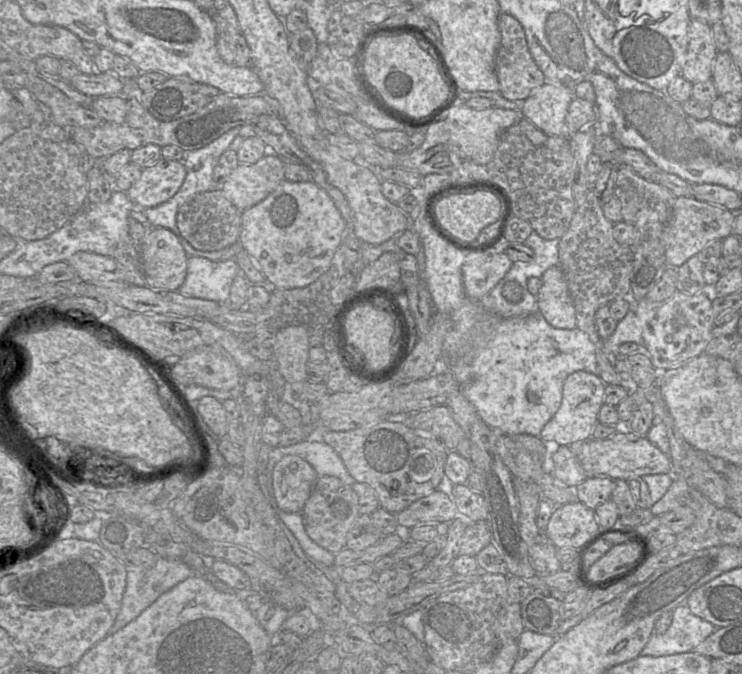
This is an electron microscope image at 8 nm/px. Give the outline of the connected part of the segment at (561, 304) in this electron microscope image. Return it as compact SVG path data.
M559 266L550 267L541 280L542 286L536 296L538 312L555 328L577 328L575 307L562 269Z

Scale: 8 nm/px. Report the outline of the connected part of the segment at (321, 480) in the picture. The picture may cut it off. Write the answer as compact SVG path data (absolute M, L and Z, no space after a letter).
M321 476L317 479L301 515L309 537L322 548L336 554L345 548L347 533L360 516L357 494L351 485L339 478Z

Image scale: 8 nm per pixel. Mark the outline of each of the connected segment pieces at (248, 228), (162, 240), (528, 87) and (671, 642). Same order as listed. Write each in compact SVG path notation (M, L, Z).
M282 181L258 204L242 211L239 242L277 289L303 288L334 263L346 222L329 194L313 181Z
M153 227L140 246L146 286L178 291L187 275L186 253L179 237L164 227Z
M501 13L498 17L498 27L501 41L495 57L495 73L499 82L499 92L509 101L522 102L547 81L528 49L521 23L509 14Z
M687 604L672 611L672 623L664 633L653 632L640 655L664 656L691 652L718 627L694 615Z

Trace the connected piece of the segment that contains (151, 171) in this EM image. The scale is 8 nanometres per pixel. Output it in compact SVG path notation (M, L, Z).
M161 158L154 166L142 169L139 180L126 193L136 208L155 207L179 191L186 173L182 162Z

